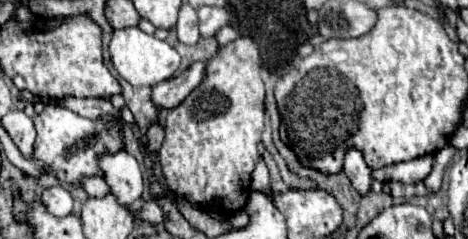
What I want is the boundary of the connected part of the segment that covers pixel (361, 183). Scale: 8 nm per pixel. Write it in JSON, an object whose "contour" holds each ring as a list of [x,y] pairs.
{"contour":[[[348,148],[344,154],[344,174],[350,178],[350,182],[360,194],[366,194],[370,190],[372,174],[362,154],[356,148]]]}

